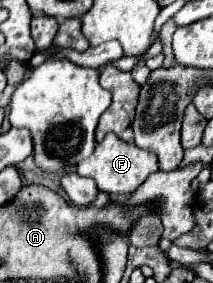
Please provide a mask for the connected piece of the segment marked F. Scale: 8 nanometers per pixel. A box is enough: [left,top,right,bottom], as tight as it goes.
[77,133,159,195]

